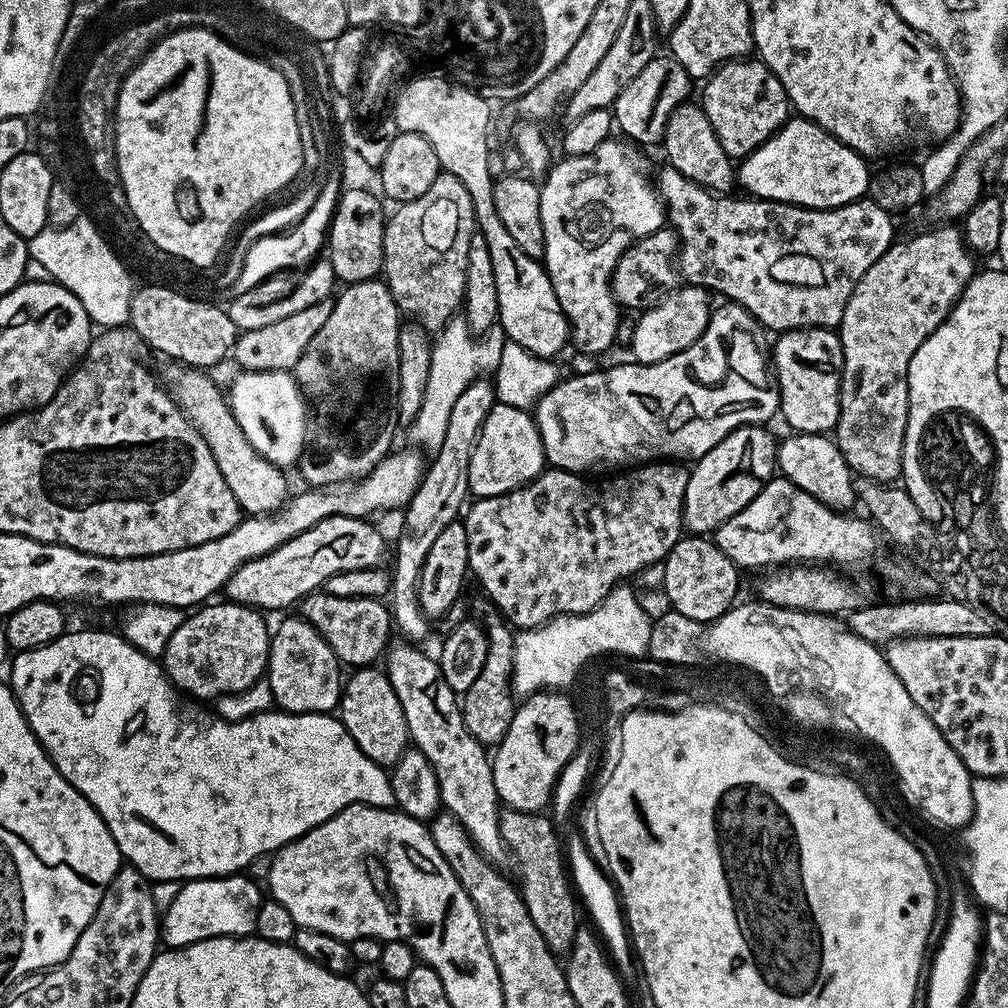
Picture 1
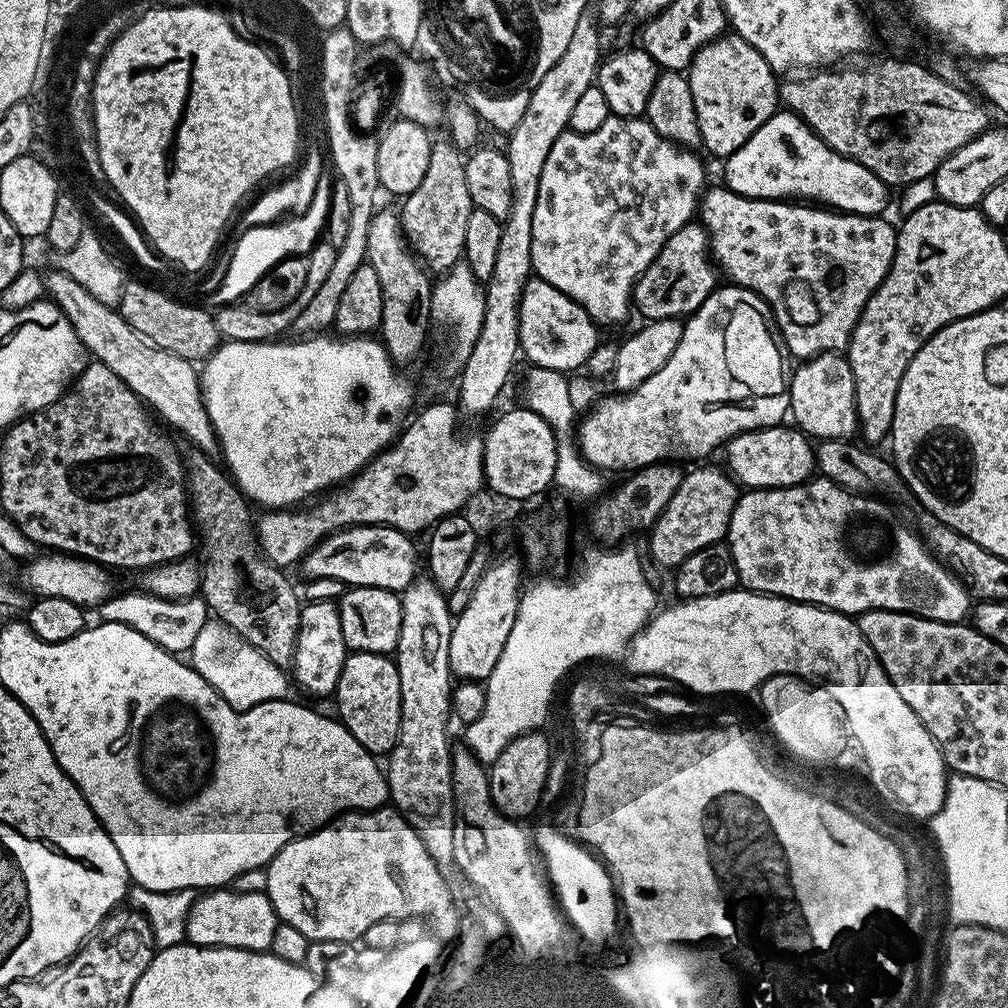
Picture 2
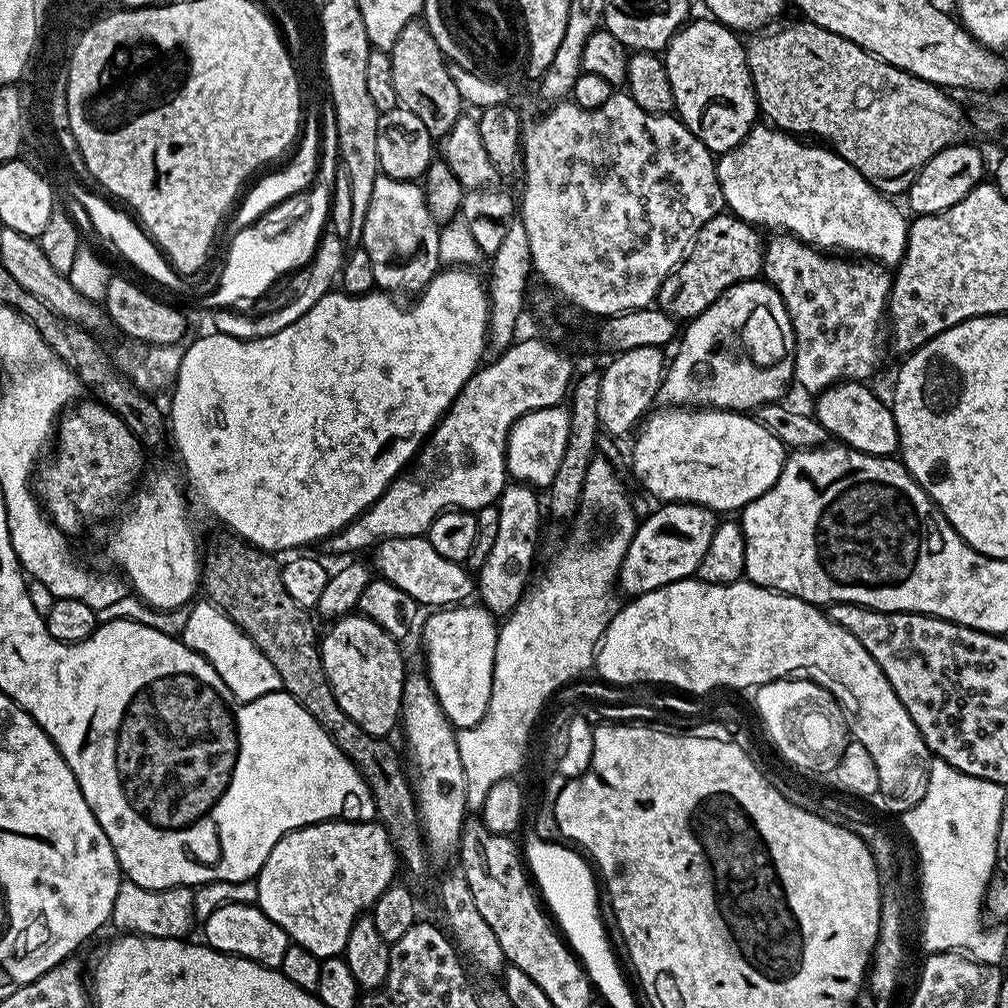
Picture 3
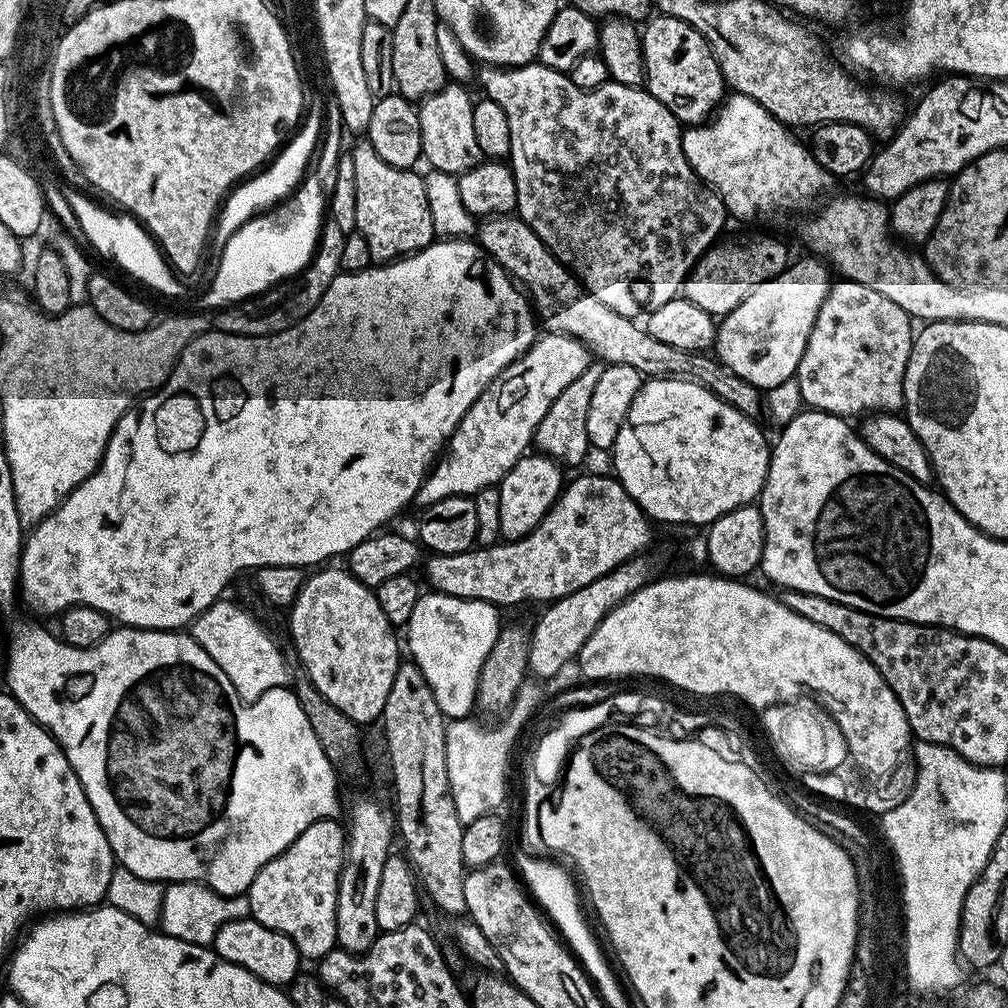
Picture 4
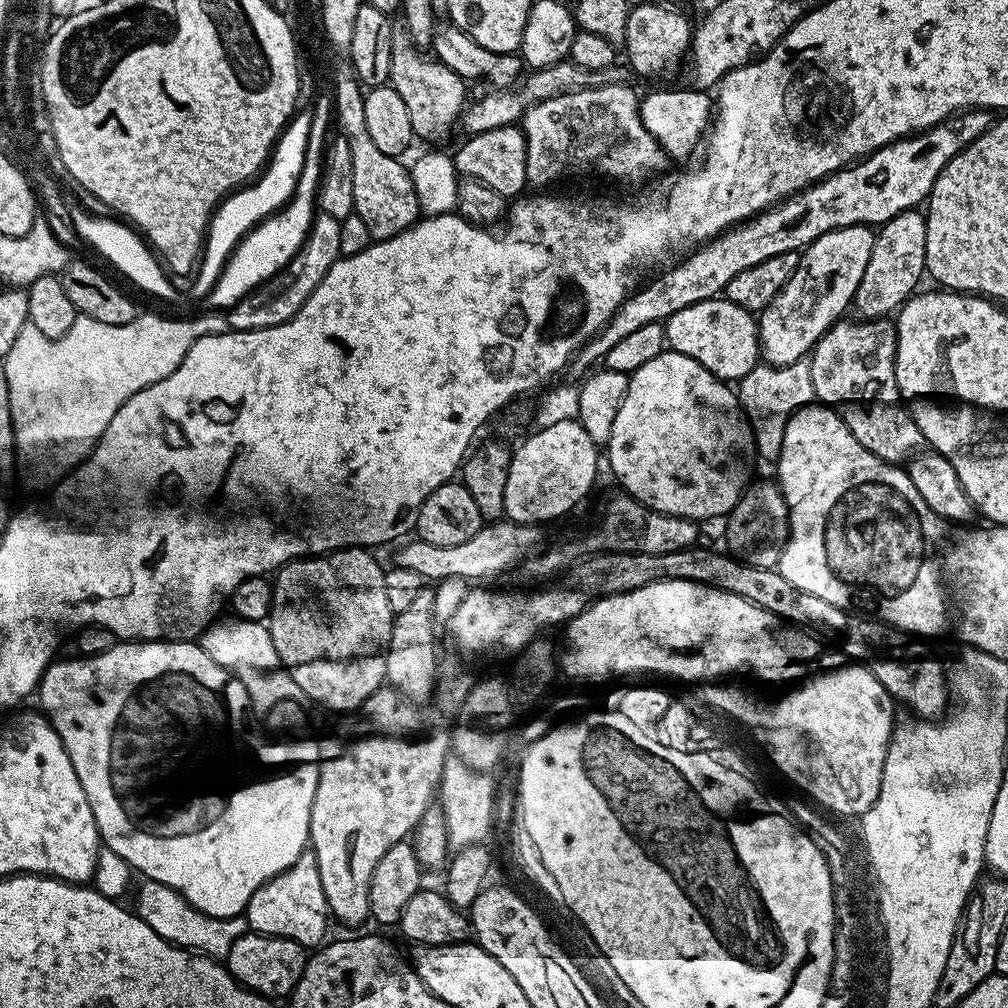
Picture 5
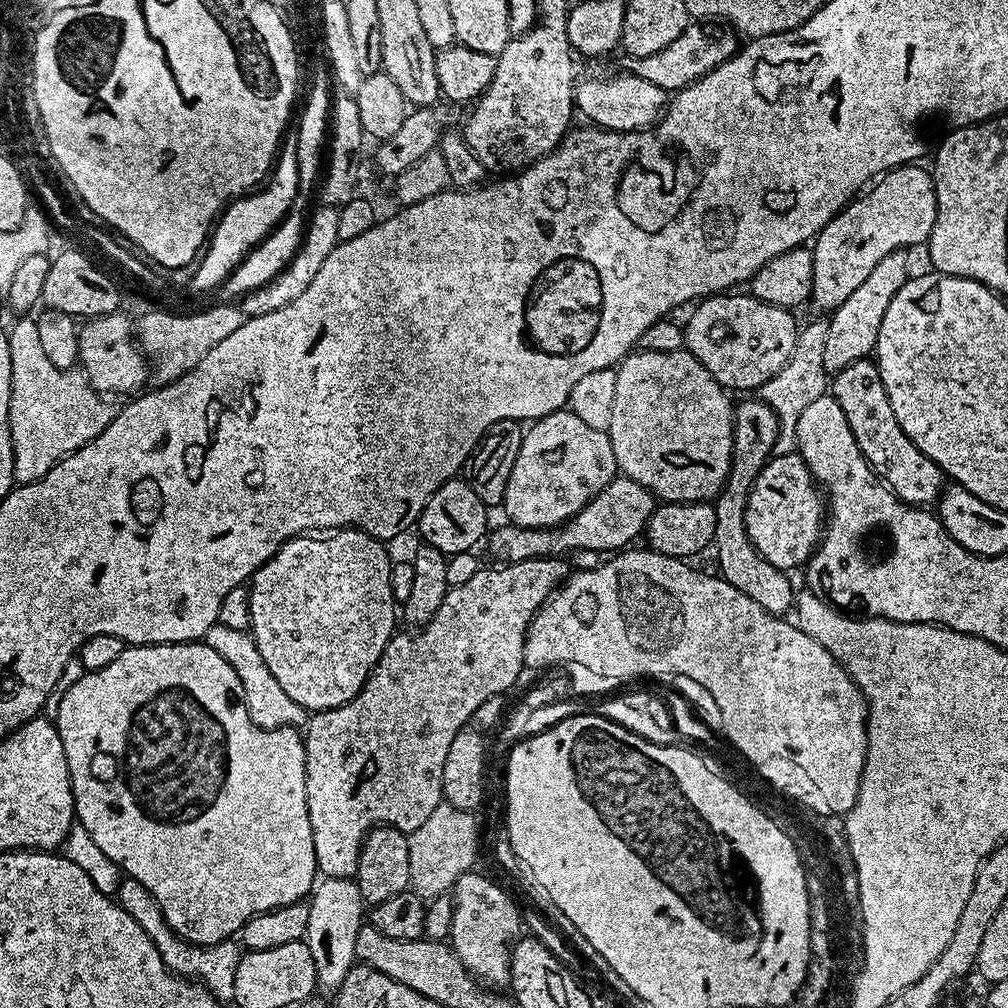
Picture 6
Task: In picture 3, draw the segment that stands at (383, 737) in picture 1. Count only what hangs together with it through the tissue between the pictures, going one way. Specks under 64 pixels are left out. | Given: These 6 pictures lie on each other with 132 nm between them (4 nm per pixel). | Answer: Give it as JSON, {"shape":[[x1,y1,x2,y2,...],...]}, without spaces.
{"shape":[[359,614,341,616,328,633,319,637,320,657,322,666,326,670,326,678,334,690,334,698,366,734,387,737,392,727,397,727,400,720,400,703,404,697,404,656,400,653,401,645,378,622]]}

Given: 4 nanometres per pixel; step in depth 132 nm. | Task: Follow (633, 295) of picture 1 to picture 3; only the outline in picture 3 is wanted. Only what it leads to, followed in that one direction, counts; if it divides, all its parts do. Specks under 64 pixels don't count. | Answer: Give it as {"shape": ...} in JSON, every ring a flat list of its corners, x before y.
{"shape":[[721,214,710,218,692,241,680,265,662,282,655,303,677,321,687,322,702,314,702,310,709,308,734,285,757,279,764,270,765,241,760,240,759,234,739,216]]}

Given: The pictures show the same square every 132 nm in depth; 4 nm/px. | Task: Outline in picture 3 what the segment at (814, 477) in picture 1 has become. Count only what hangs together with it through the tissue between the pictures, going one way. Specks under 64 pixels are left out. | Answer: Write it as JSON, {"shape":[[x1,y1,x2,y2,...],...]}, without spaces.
{"shape":[[664,406,659,409,661,412,653,411,641,425,639,436,632,450,632,466,637,478,642,482,643,486,652,496,657,496,660,502,675,502,677,504,703,504,704,507,712,509,717,514,732,514,737,510,743,510,751,500,758,498,762,494,766,494,766,490,770,490,770,486,774,486,774,482,778,482,778,474,782,474,782,466,786,459,786,449,782,442,778,442,778,438,774,438,774,434,770,434,770,430,766,430,766,426,762,426,760,421,751,415,742,412,733,412,723,408,709,408,696,406]]}

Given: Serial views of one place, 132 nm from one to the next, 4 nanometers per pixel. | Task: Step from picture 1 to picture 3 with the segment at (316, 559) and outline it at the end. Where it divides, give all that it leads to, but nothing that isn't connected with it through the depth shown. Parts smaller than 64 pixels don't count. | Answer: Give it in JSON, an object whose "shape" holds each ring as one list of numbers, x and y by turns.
{"shape":[[399,536,393,540,381,540,379,544,375,545,375,552,376,568,380,571,377,573,394,586,398,586,398,590,406,590,406,594,410,594,410,598,414,598,417,605,429,604,427,606,429,609,439,610,445,606,463,605,467,601,464,599,471,592,473,595,473,573,461,561,442,558,442,554,438,554,438,550,434,550,434,546,424,536]]}

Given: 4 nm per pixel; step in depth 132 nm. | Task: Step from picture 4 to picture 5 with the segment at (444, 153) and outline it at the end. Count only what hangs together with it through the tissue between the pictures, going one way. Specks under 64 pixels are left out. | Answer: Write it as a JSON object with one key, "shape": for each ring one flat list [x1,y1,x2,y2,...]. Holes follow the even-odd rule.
{"shape":[[403,27,392,29,392,49,390,50,390,86,406,102,410,110,410,126,413,137,424,140,444,140,448,131,461,119,466,107,464,100,465,77,454,74,446,65,431,55,425,54,413,44],[429,56,429,57,428,57]]}

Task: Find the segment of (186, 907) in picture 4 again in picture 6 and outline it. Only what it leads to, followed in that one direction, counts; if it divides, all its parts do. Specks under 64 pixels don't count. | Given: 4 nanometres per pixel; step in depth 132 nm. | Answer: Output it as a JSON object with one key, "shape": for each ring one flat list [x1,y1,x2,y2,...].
{"shape":[[131,878,121,879,120,888,116,891,115,899,118,901,120,908,146,930,146,938,154,942,158,954,162,954,162,962,166,967,175,972,176,975,184,977,185,980,191,980,205,988,221,1002,232,1000,234,994,234,973,238,971,238,962,242,955,242,948,235,939,229,938,218,942,217,944,191,944,183,940,166,922,158,902,142,886,142,882]]}

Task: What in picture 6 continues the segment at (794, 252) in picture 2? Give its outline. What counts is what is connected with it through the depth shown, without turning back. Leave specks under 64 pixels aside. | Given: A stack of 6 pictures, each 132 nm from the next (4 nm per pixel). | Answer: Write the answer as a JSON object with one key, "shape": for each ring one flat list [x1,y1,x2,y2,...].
{"shape":[[875,359,850,362,850,366,835,373,830,380,830,395,838,402,838,406,842,406,842,414,846,414,846,422,850,422,850,430,862,454,884,485,907,504,935,505,946,487,944,471,926,453,918,450,902,426,898,426,898,418,894,418,894,410,890,407,886,386,882,386,882,374]]}

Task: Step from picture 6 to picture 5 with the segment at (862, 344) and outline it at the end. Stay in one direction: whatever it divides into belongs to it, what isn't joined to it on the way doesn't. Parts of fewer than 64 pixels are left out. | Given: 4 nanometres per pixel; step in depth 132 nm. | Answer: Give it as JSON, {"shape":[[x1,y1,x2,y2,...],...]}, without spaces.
{"shape":[[923,211,903,212,890,222,879,225,876,241,870,250,870,262,866,262,866,270,862,274,862,282,858,282,858,290,854,294,851,307,856,308,855,315,860,318,888,318,899,309,900,305,917,291,920,279,925,279,926,269,926,222,927,215]]}

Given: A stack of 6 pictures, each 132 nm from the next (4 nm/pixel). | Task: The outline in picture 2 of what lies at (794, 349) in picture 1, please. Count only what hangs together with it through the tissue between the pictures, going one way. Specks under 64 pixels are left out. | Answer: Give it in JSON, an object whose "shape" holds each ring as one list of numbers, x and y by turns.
{"shape":[[823,352,810,360,803,361,796,373,791,373,788,386,790,416,795,427,805,436,821,440,852,440,857,435,856,399,854,398,854,374,847,359,838,352]]}

